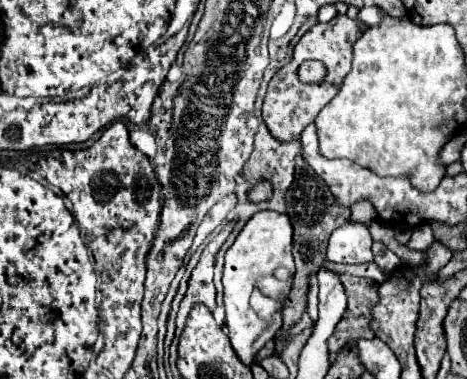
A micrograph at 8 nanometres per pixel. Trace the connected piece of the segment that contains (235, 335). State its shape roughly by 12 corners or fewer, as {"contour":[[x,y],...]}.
{"contour":[[258,211],[224,261],[224,305],[238,357],[254,355],[282,327],[250,311],[250,291],[292,285],[292,223]]}

